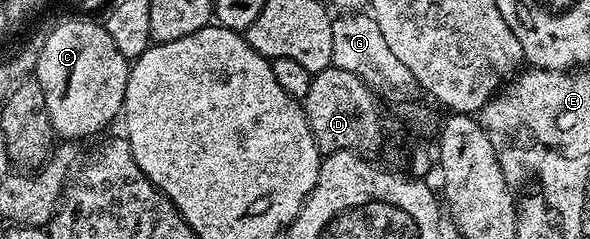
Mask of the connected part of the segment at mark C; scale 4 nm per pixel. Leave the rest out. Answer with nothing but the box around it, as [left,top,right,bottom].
[34,18,131,139]

